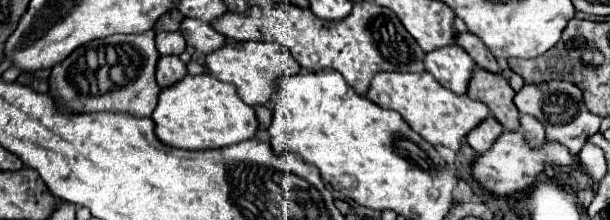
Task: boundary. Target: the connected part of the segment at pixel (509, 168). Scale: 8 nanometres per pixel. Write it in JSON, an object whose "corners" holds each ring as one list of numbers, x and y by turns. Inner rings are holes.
{"corners":[[503,132,499,136,499,140,495,140,493,148,475,160,473,176,483,188,487,188,495,196,509,196,517,190,531,186,537,180,537,176,543,174,547,164,551,164,551,166,573,166,573,164,577,164,581,168,581,172,587,172,579,160,579,156,571,154,559,142,545,140,545,144,541,148,531,148,521,132]]}

